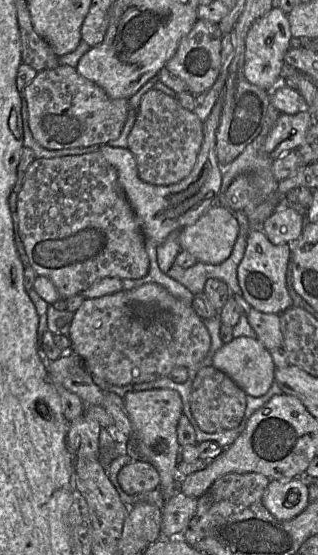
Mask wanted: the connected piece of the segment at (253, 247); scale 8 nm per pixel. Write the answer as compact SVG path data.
M261 229L250 230L247 245L241 260L237 278L243 298L256 310L263 313L281 314L292 306L293 300L286 284L290 259L289 244L273 244Z

